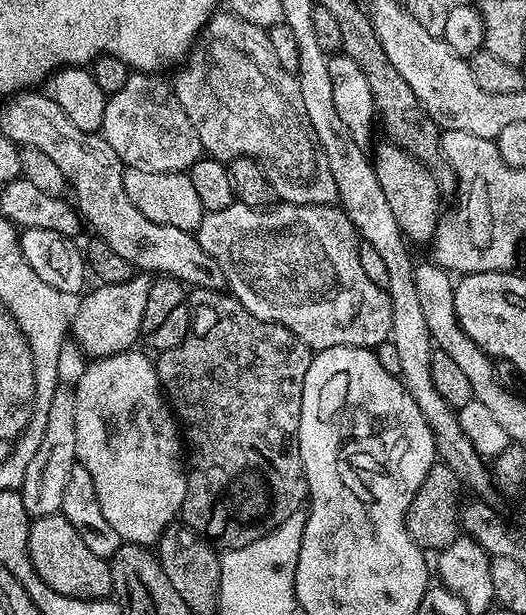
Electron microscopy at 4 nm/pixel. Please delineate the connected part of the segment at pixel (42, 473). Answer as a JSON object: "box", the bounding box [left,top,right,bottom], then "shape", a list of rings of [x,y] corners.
{"box":[21,387,77,519],"shape":[[[60,387],[55,390],[53,403],[49,403],[49,423],[45,423],[45,439],[41,439],[41,447],[37,447],[37,455],[29,459],[29,467],[25,467],[25,479],[21,486],[23,502],[27,516],[34,519],[53,515],[61,510],[61,499],[65,499],[65,487],[69,484],[69,471],[77,464],[77,403],[74,388]]]}

